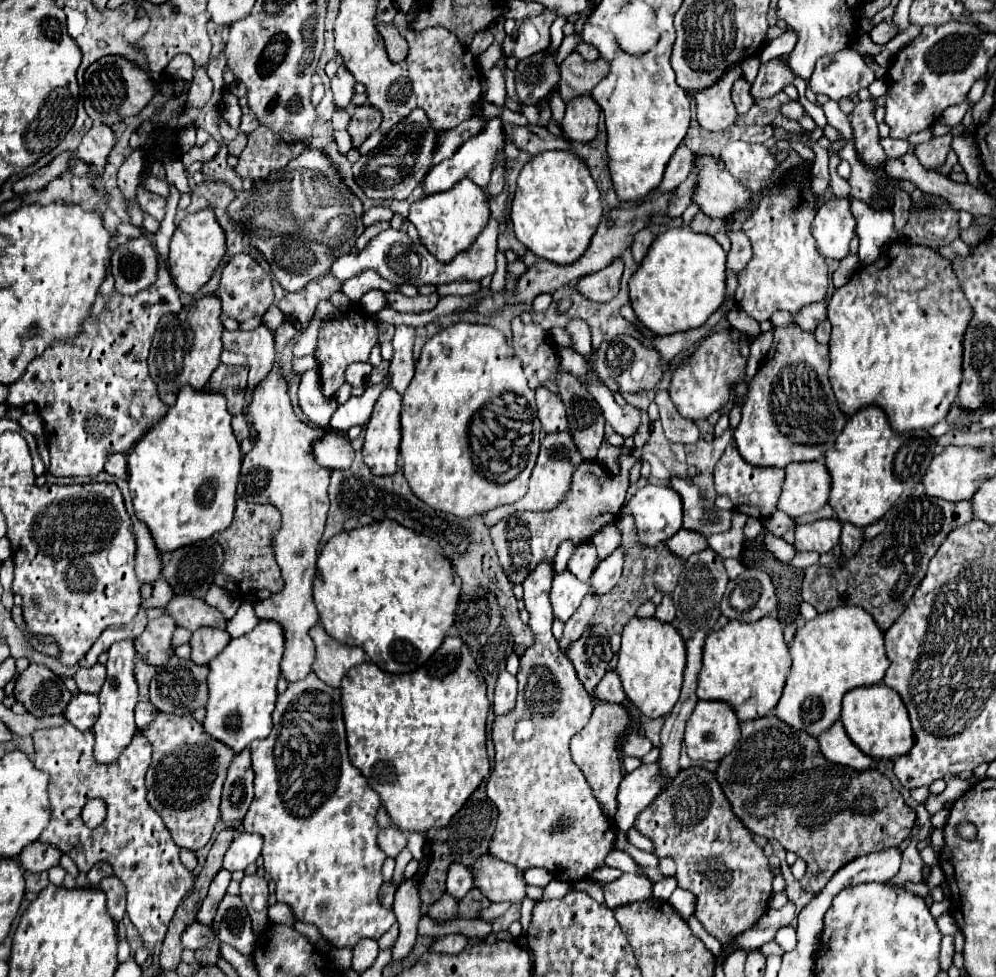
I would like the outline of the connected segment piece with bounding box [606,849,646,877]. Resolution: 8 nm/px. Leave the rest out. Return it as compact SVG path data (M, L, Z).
M612 849L610 851L610 855L606 857L606 865L608 867L616 867L616 869L620 869L624 873L636 873L636 875L644 875L646 877L644 867L638 865L626 851L620 851L620 849Z

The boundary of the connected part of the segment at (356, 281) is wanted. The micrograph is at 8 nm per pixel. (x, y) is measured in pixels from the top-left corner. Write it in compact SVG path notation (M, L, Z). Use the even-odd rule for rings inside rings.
M366 271L366 273L358 275L358 277L352 277L350 281L344 281L344 285L342 285L342 291L344 291L350 299L354 299L354 301L360 301L360 297L362 297L366 291L370 291L370 289L380 289L380 291L386 289L386 291L388 291L384 279L378 277L378 275L372 273L372 271Z

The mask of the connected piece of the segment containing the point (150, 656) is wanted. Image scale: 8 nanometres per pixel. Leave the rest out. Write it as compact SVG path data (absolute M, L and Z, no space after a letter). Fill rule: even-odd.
M168 615L148 621L144 633L136 637L136 651L146 659L146 663L160 667L174 655L172 635L176 629L178 625Z

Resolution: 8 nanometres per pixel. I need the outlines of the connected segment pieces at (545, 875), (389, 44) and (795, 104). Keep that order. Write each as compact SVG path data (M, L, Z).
M526 869L524 871L524 879L528 885L538 885L538 887L546 887L552 881L552 875L546 869Z
M378 23L378 33L384 37L384 45L386 45L386 53L394 63L400 63L406 59L408 55L408 43L406 39L400 35L400 31L396 29L396 25L392 23Z
M790 101L790 103L782 105L782 115L786 115L786 117L798 121L800 117L806 115L806 111L804 111L804 107L800 105L800 101Z

